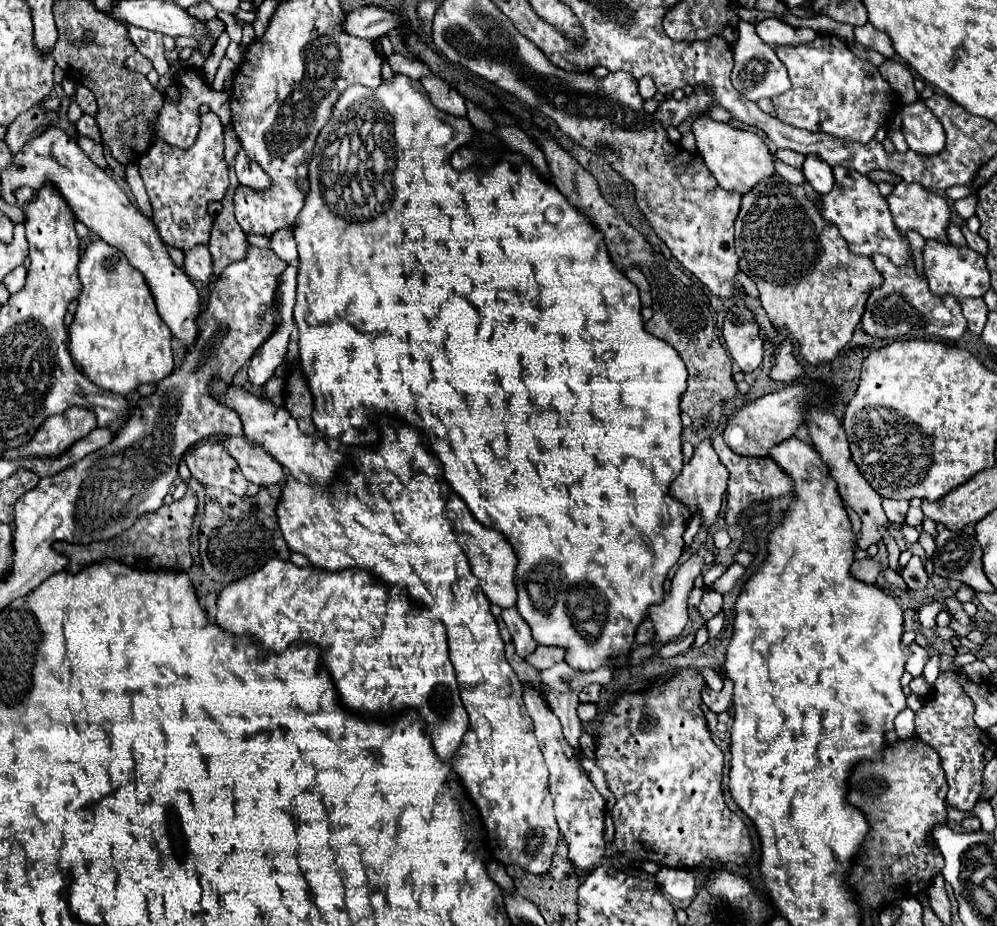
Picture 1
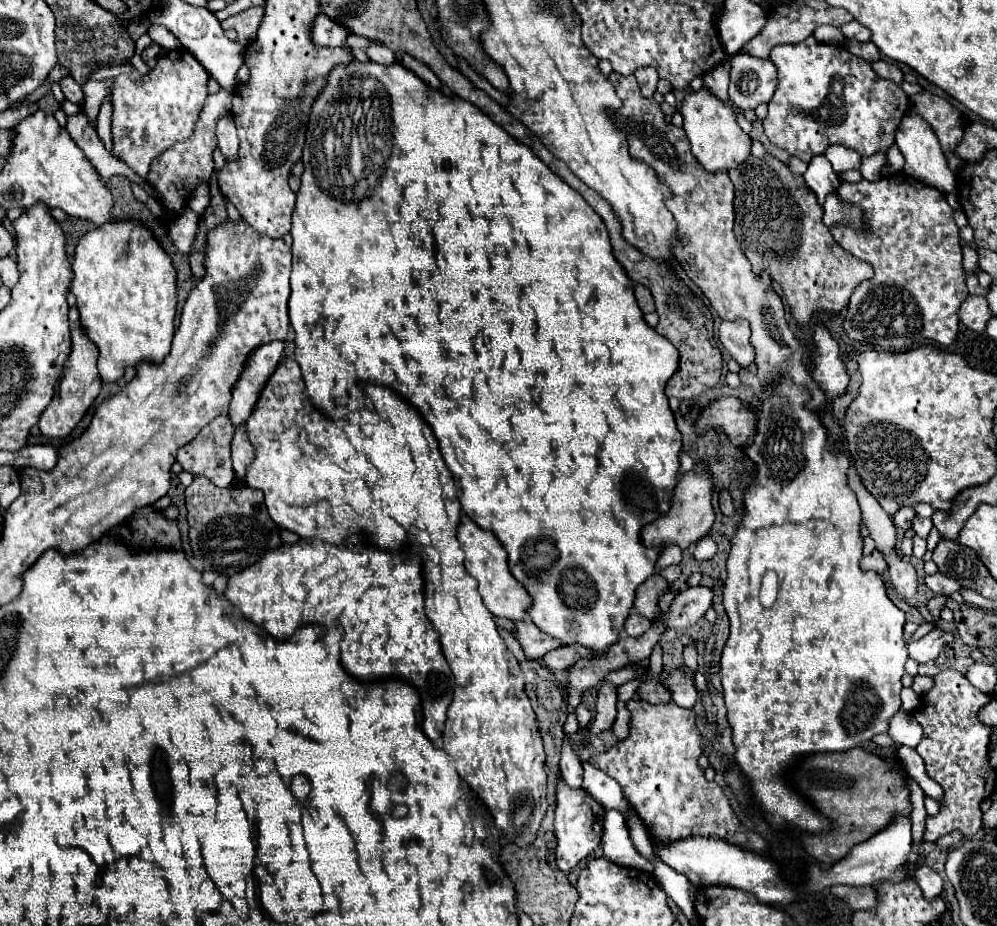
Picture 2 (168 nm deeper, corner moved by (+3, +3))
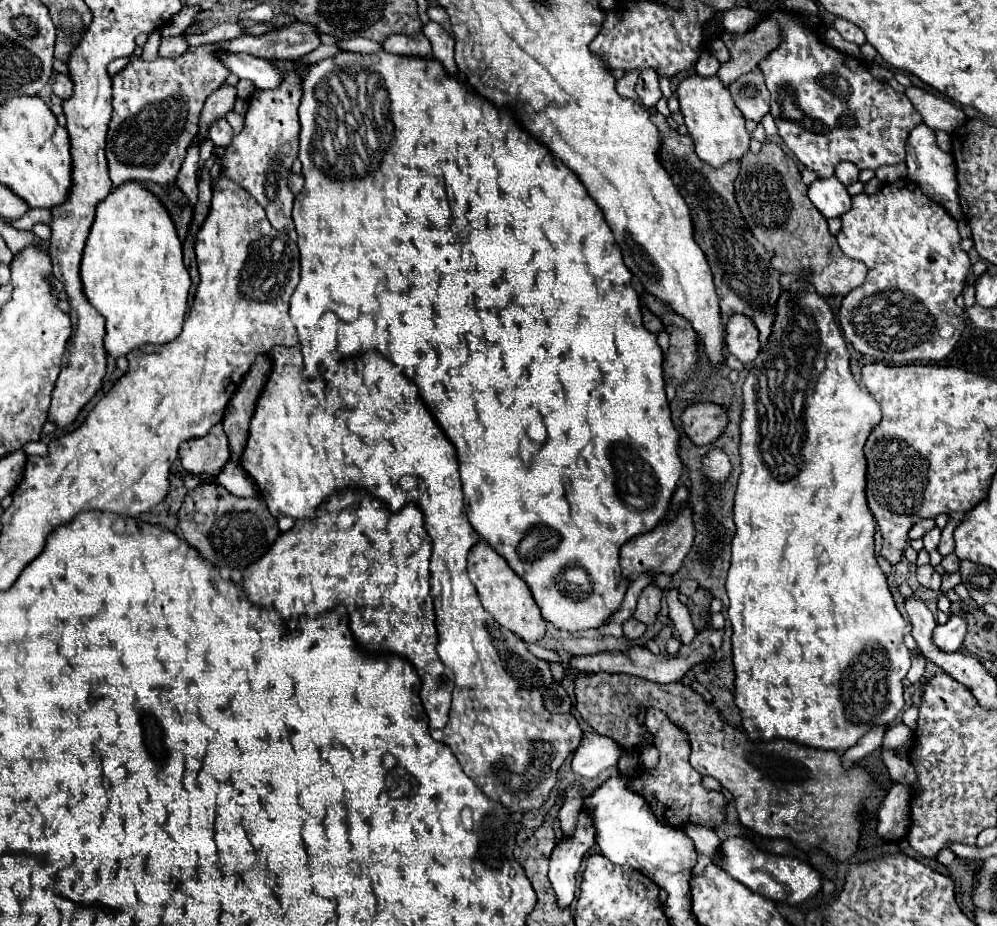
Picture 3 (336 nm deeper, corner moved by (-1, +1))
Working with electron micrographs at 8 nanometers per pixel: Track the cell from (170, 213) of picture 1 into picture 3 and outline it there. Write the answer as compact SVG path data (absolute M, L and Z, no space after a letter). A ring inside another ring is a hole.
M226 85L224 87L218 87L204 103L204 111L200 115L200 137L206 137L206 127L220 119L220 117L226 117L228 111L234 109L234 101L236 101L236 87L232 85Z

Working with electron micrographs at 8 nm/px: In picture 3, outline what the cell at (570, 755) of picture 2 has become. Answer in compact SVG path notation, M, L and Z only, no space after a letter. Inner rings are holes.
M570 785L568 789L568 799L558 811L558 821L560 821L560 831L564 837L570 837L576 829L576 819L582 809L582 799L584 795L580 793L580 785Z

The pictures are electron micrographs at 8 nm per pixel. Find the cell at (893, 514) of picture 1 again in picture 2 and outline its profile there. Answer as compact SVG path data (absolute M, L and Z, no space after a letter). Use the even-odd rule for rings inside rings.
M904 507L904 509L898 509L896 513L894 513L894 517L892 517L892 521L894 521L894 525L896 527L900 527L900 529L910 529L910 521L912 521L912 517L916 515L916 511L912 509L912 507Z

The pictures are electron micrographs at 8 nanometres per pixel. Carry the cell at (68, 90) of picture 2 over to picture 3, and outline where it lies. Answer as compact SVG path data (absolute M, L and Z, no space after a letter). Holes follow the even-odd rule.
M56 75L52 91L60 97L60 99L68 99L72 95L72 81L68 79L68 75Z

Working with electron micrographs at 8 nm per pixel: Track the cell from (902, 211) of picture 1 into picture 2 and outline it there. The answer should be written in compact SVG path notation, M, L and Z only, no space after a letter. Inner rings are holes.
M906 173L888 175L880 181L862 179L858 183L842 183L838 193L844 201L860 205L872 227L872 235L860 235L846 227L830 229L836 241L848 253L868 261L874 267L874 277L864 281L850 297L844 319L846 333L860 343L868 343L884 351L904 351L928 341L948 347L956 339L960 327L958 307L968 291L964 287L958 225L952 217L952 207L948 205L944 193L916 181L914 177L908 177Z

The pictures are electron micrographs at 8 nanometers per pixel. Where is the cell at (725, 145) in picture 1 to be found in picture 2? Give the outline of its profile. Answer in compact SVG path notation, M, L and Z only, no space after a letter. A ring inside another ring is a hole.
M700 89L696 93L686 95L686 99L682 101L682 117L684 131L692 143L692 155L706 171L730 171L740 167L750 157L752 139L736 123L734 109L718 101L708 89Z

